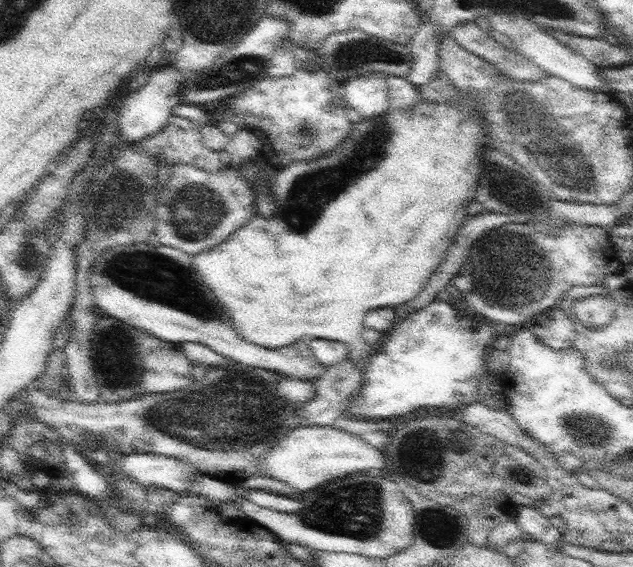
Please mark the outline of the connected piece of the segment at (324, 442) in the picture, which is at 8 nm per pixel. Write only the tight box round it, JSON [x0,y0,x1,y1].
[260,425,384,491]

